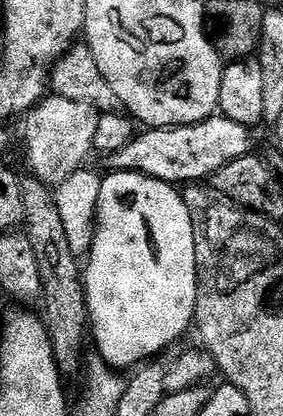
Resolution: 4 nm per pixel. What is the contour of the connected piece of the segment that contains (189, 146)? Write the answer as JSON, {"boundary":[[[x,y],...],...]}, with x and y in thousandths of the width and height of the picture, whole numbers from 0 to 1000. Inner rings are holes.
{"boundary":[[[753,279],[721,293],[689,293],[668,303],[604,308],[537,308],[477,325],[477,334],[428,363],[378,373],[382,409],[456,409],[477,418],[523,418],[576,438],[693,442],[703,428],[746,430],[792,399],[827,385],[894,368],[894,315],[873,303],[788,279]]]}

